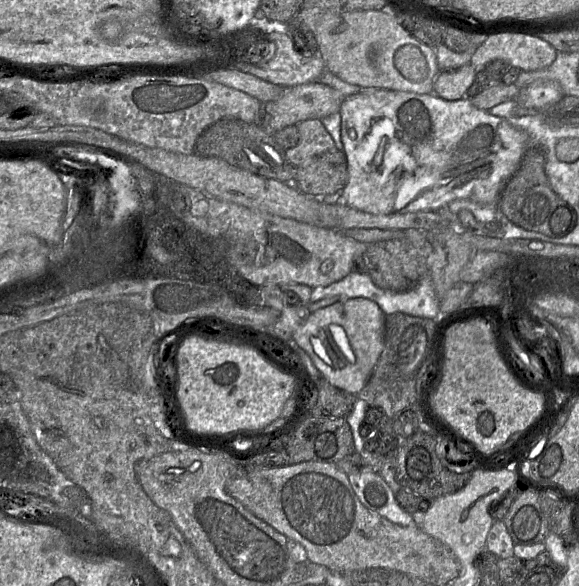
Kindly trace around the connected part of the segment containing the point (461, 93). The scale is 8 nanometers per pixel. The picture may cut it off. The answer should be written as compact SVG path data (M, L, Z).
M470 63L455 70L440 71L435 79L433 93L445 100L460 100L467 96L476 74Z

